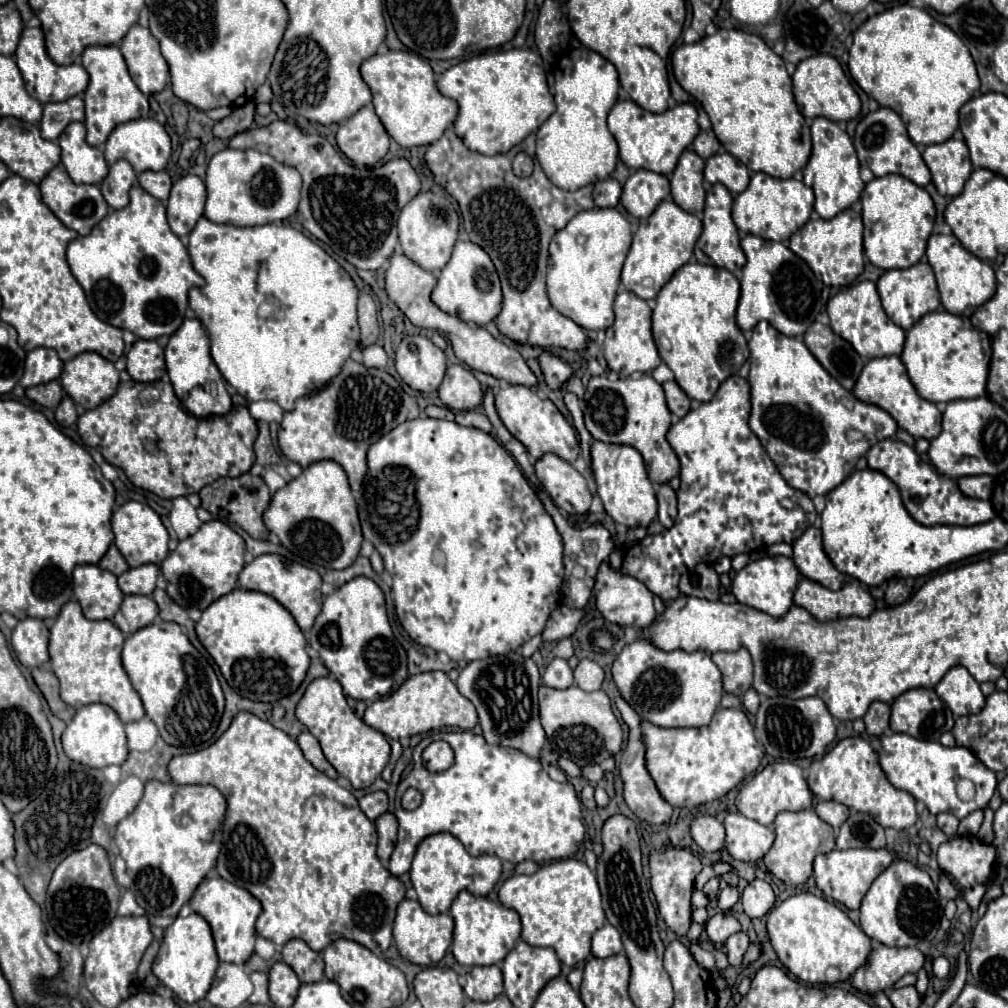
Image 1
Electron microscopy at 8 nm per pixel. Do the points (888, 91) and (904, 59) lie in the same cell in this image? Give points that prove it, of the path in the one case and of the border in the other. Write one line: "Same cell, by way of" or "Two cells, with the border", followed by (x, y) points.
Same cell, by way of (899, 75)

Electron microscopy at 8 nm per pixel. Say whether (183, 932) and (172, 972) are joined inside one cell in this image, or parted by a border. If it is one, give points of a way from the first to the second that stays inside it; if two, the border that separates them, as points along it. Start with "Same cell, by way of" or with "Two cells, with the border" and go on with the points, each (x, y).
Same cell, by way of (174, 959)

